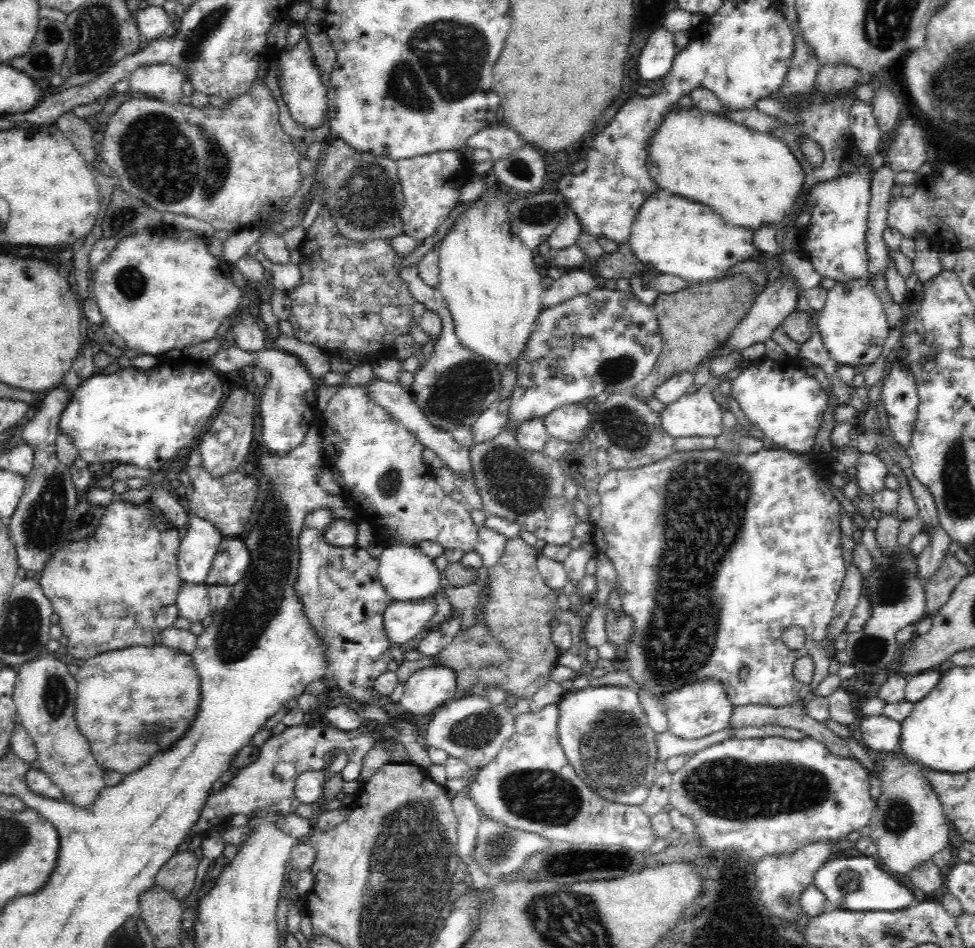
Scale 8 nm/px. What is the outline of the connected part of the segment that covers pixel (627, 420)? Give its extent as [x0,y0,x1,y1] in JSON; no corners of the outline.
[562,394,676,507]

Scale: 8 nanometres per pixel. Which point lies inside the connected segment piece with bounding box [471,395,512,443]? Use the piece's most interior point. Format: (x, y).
(490, 423)

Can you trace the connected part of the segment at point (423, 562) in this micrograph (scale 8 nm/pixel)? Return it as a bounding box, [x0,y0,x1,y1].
[379,546,440,600]

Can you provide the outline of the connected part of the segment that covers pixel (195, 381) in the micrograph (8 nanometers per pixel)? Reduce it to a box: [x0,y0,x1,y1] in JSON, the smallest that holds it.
[59,361,224,471]

